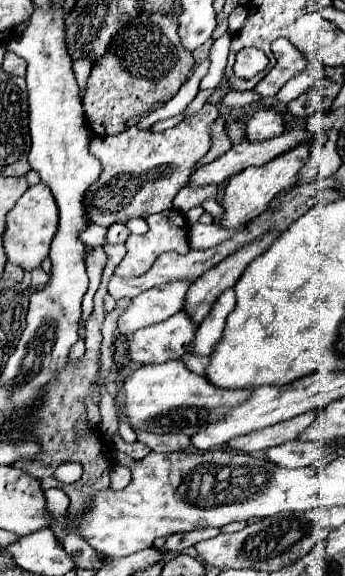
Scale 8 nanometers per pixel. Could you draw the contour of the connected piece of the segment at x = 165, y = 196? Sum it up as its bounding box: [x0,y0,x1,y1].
[85,103,219,227]

